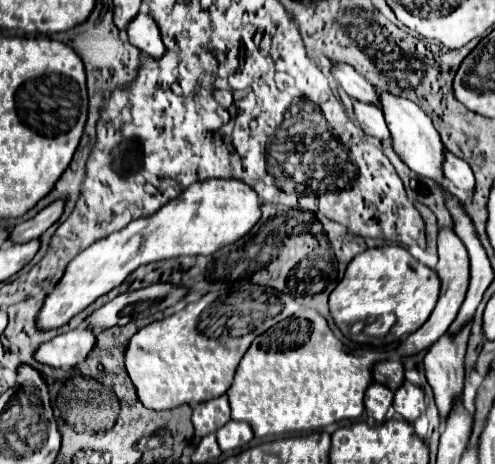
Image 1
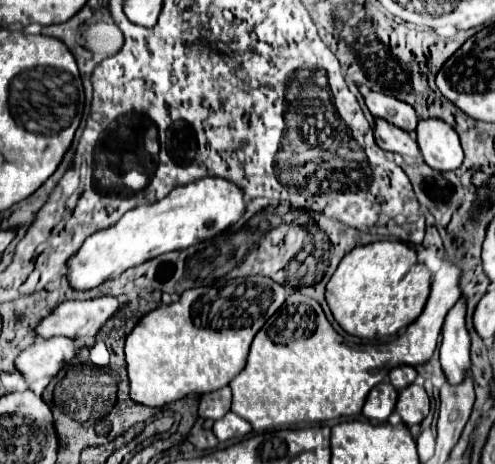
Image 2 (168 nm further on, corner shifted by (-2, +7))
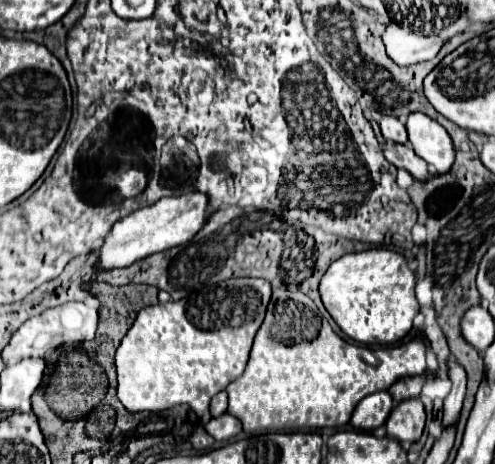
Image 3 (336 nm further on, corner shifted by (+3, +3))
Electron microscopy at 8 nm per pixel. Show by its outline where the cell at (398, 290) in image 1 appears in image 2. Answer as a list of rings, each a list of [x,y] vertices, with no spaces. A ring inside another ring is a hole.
[[[375,241],[349,251],[327,283],[327,303],[343,331],[361,339],[385,339],[411,325],[429,297],[431,273],[401,241]]]

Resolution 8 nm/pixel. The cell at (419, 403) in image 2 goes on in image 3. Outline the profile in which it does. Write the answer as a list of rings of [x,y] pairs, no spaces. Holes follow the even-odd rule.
[[[414,397],[414,399],[400,401],[392,409],[386,421],[386,429],[388,429],[388,435],[398,441],[418,441],[422,435],[424,423],[426,423],[424,405],[418,397]]]

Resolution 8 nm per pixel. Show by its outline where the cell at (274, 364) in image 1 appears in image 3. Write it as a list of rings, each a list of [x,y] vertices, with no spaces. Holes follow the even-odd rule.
[[[280,285],[274,287],[266,319],[256,333],[250,361],[246,371],[232,381],[228,391],[228,413],[242,421],[243,431],[250,433],[259,429],[292,429],[292,427],[336,427],[350,421],[354,407],[376,391],[388,389],[398,377],[422,375],[426,371],[426,339],[424,329],[418,329],[418,335],[408,343],[396,347],[368,349],[352,345],[338,337],[330,323],[320,315],[316,303],[298,291],[296,287]]]

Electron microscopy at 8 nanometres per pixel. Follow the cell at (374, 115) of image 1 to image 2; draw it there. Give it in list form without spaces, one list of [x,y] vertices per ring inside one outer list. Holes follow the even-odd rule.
[[[375,119],[375,141],[385,151],[391,151],[391,153],[397,153],[403,157],[417,157],[419,155],[419,147],[411,139],[411,135],[407,131],[383,121],[383,119]]]

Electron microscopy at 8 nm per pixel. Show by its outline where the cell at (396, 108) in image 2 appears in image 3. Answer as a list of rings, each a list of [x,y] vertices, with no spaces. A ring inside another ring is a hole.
[[[382,115],[378,121],[382,135],[386,141],[396,141],[396,143],[406,143],[408,135],[406,135],[406,125],[392,115]]]

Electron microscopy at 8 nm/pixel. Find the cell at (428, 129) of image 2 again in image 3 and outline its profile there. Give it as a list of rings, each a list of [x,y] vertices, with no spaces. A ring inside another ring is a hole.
[[[412,113],[406,121],[406,129],[414,153],[422,157],[428,165],[436,167],[440,175],[454,165],[454,143],[440,123],[426,117],[424,113]]]

